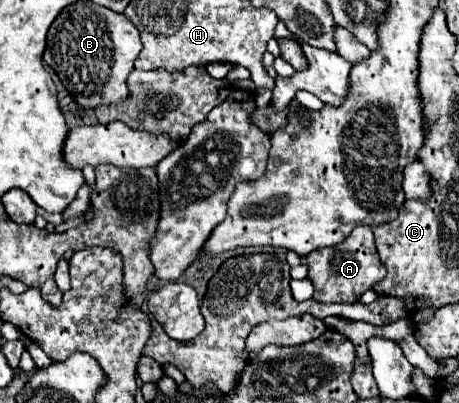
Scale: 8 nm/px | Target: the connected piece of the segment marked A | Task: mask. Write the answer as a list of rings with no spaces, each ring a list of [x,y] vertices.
[[[355,226],[355,230],[337,246],[311,252],[307,258],[307,278],[313,282],[313,300],[317,302],[357,302],[357,298],[371,290],[373,284],[385,278],[385,268],[377,258],[375,238],[369,226]]]

